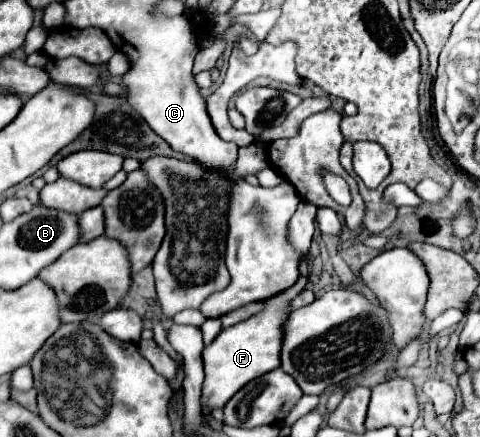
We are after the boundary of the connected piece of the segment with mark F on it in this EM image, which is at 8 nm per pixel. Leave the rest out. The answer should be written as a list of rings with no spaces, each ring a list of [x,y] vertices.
[[[308,261],[300,265],[301,275],[299,281],[273,297],[265,301],[263,311],[249,317],[247,321],[241,321],[233,327],[223,329],[211,345],[203,349],[203,365],[205,365],[205,381],[203,381],[203,395],[201,403],[207,407],[223,407],[243,385],[249,381],[277,369],[281,365],[281,343],[283,343],[283,331],[285,321],[291,313],[291,301],[305,289],[308,282]]]

